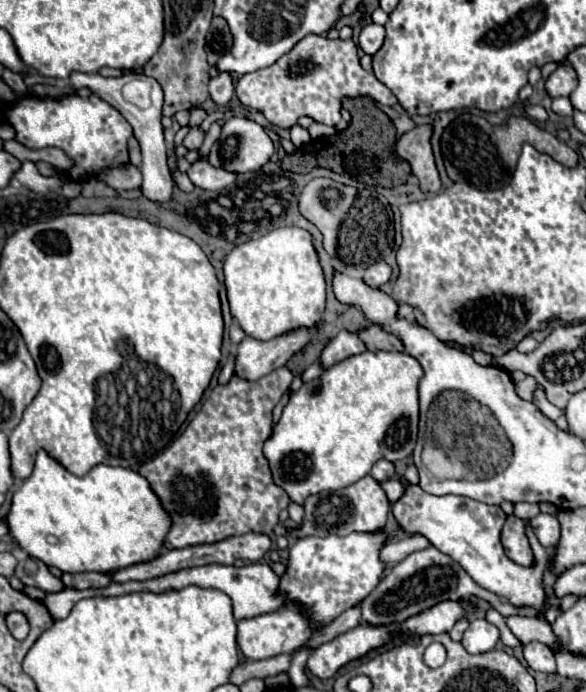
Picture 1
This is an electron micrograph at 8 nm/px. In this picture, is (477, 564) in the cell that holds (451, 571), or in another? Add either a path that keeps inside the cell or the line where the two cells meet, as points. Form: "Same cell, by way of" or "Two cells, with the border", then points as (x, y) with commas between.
Two cells, with the border (432, 545), (437, 550), (443, 552), (443, 554), (453, 558), (455, 562), (458, 562), (463, 567), (463, 570), (481, 588), (504, 598), (513, 606)

